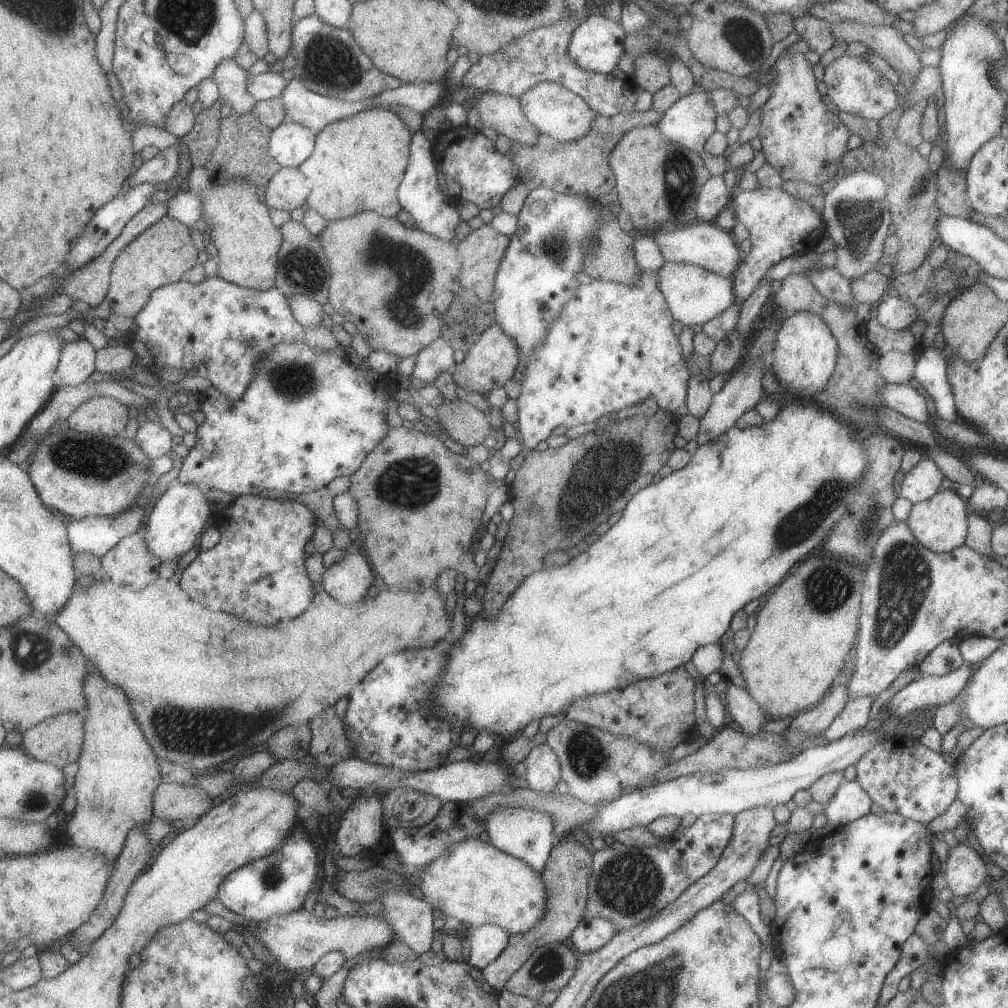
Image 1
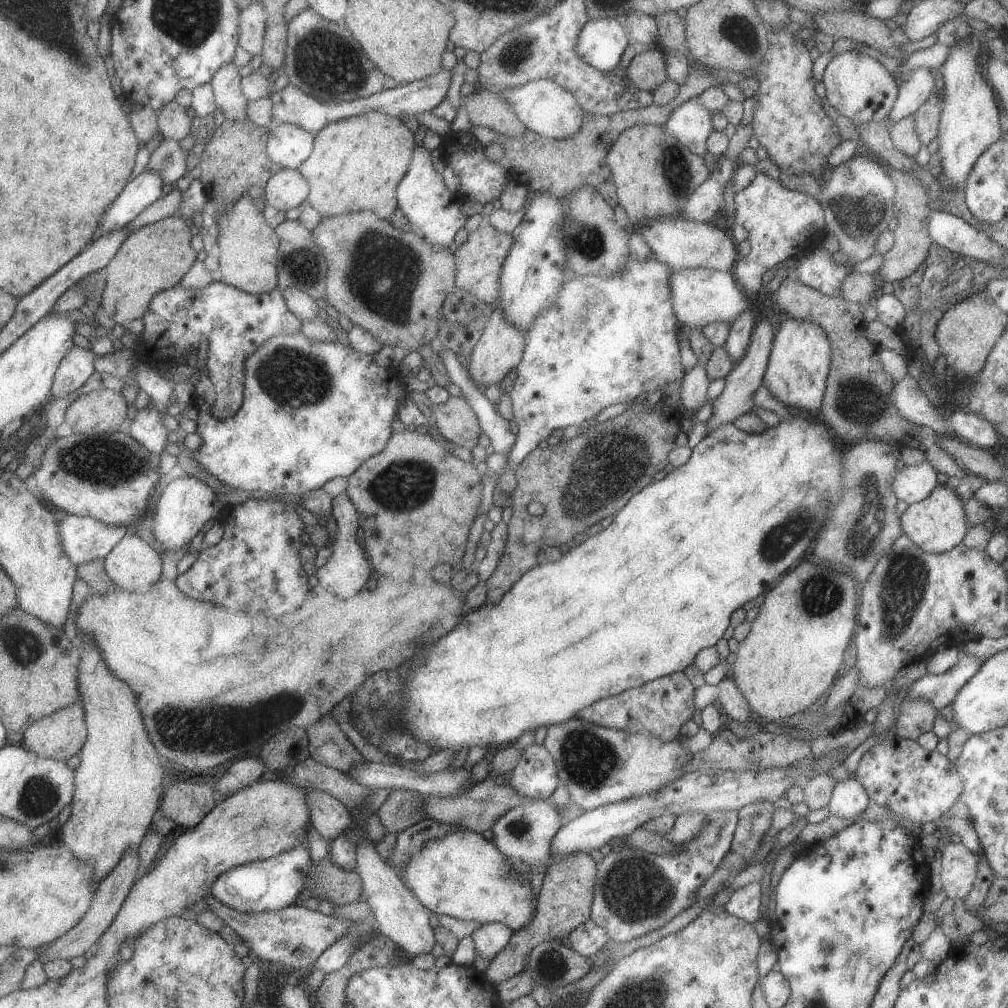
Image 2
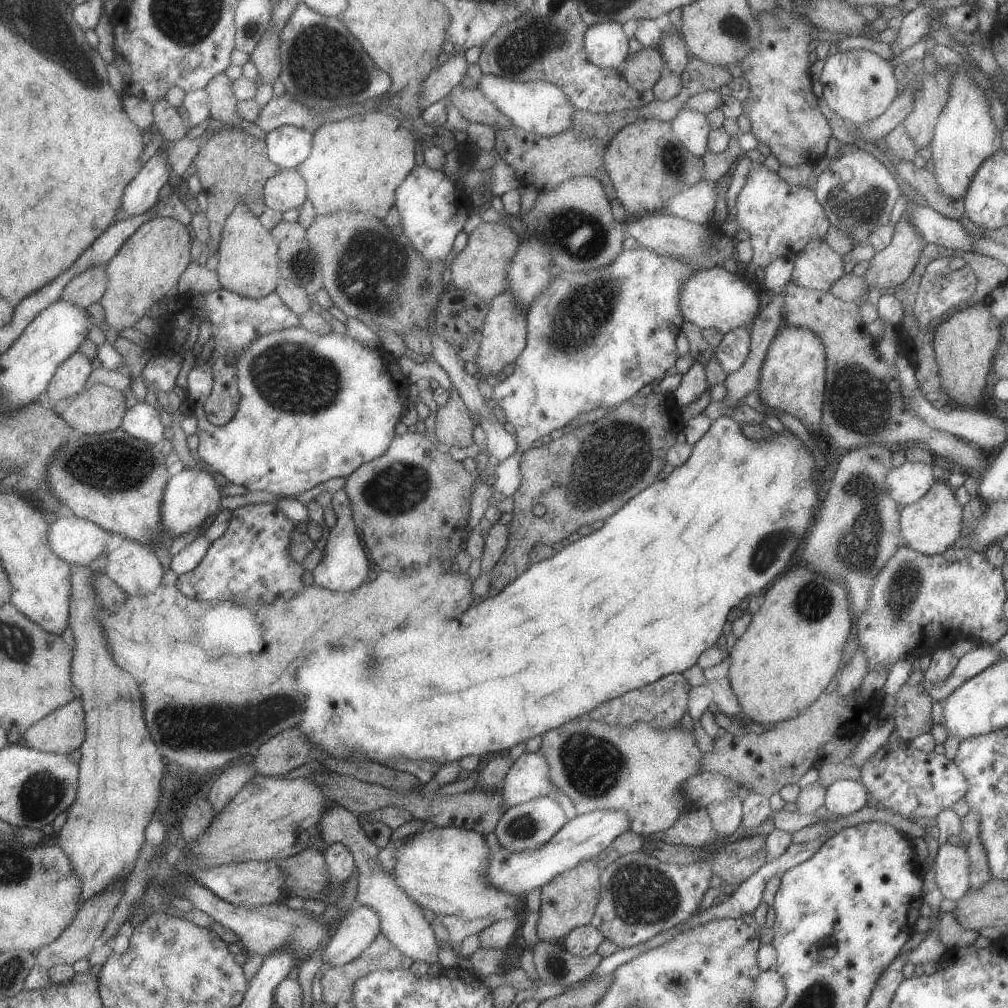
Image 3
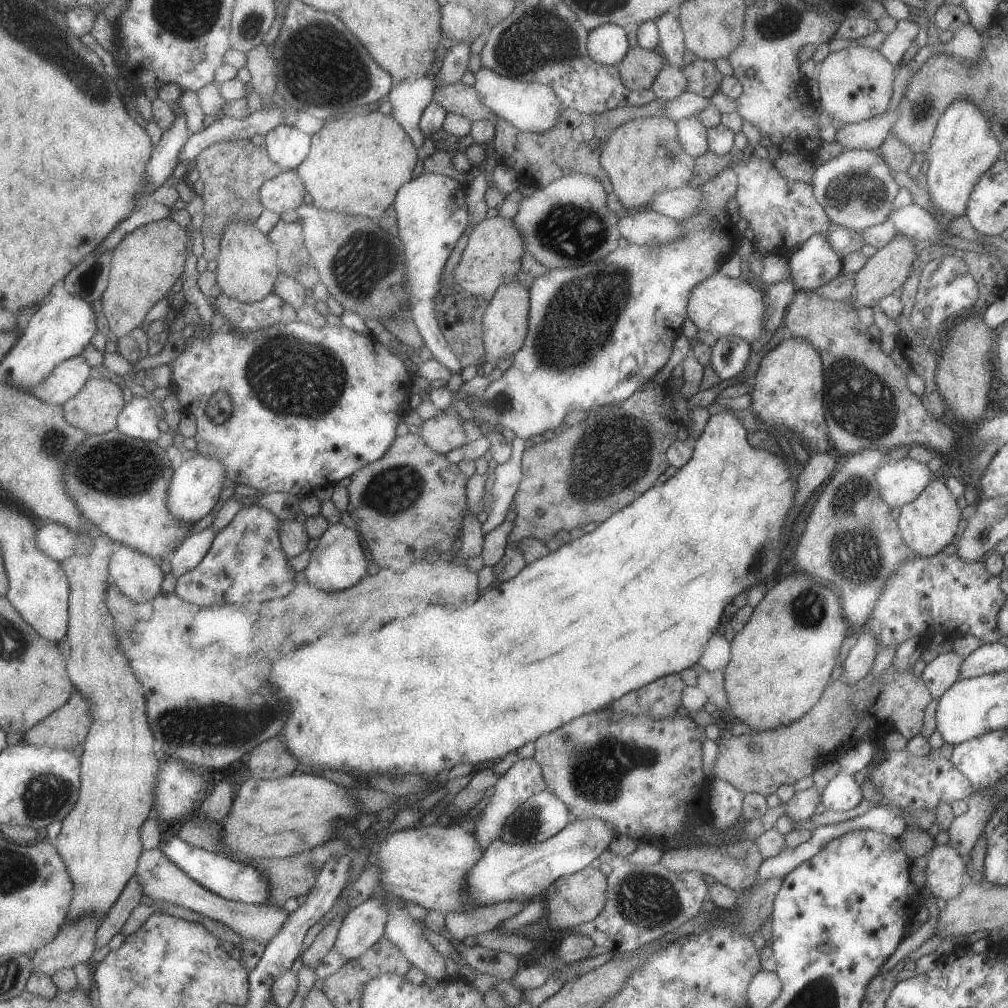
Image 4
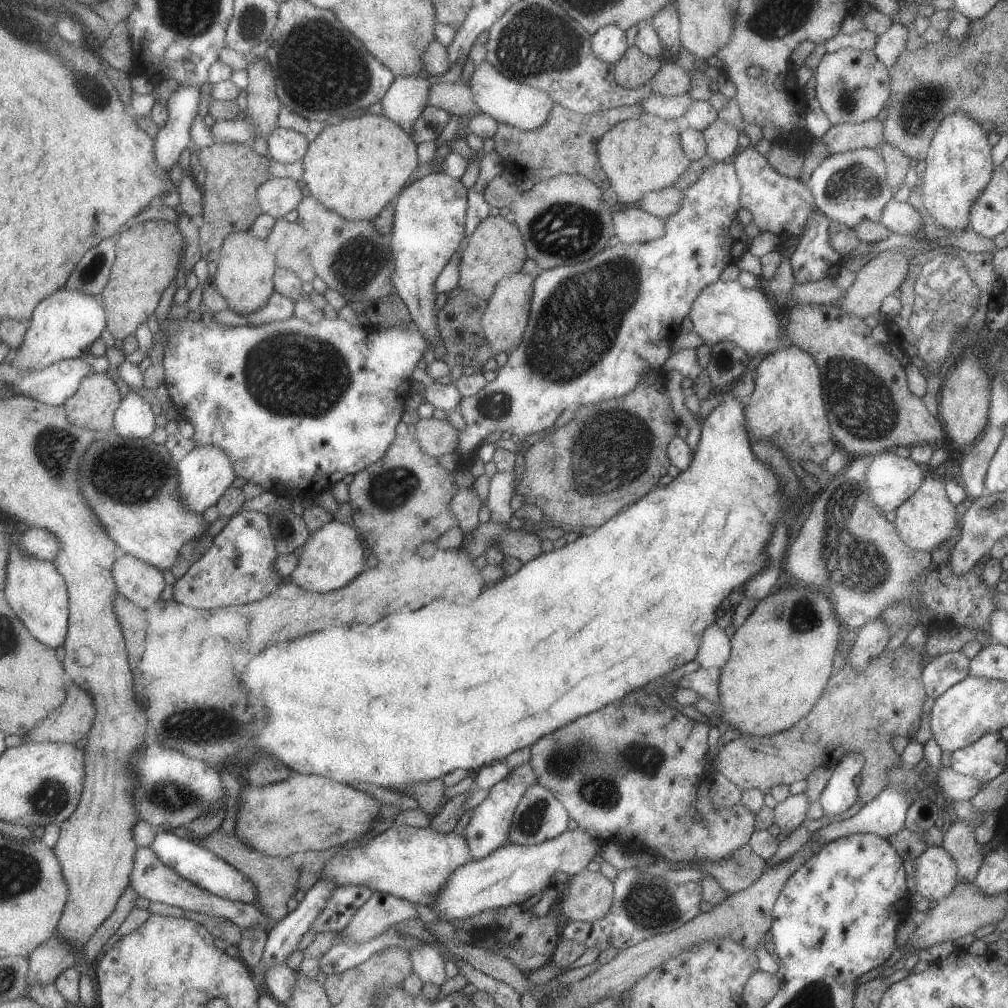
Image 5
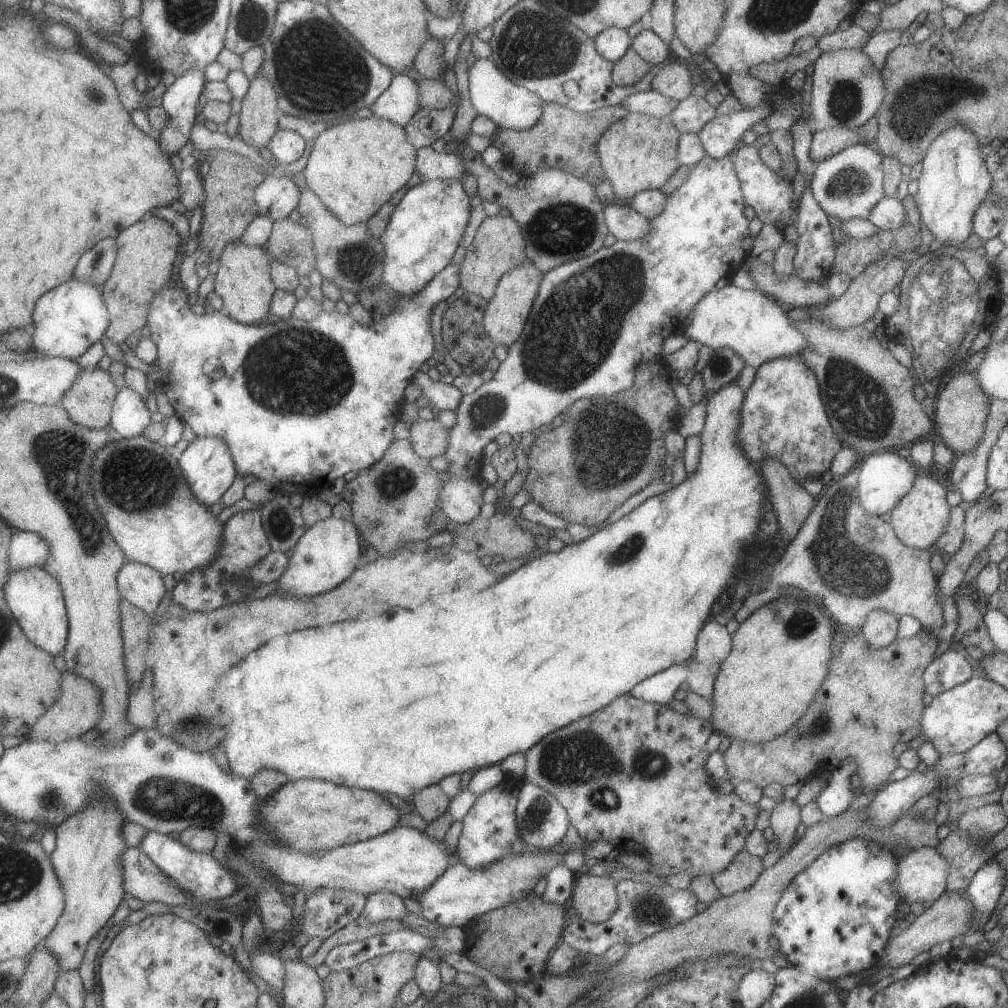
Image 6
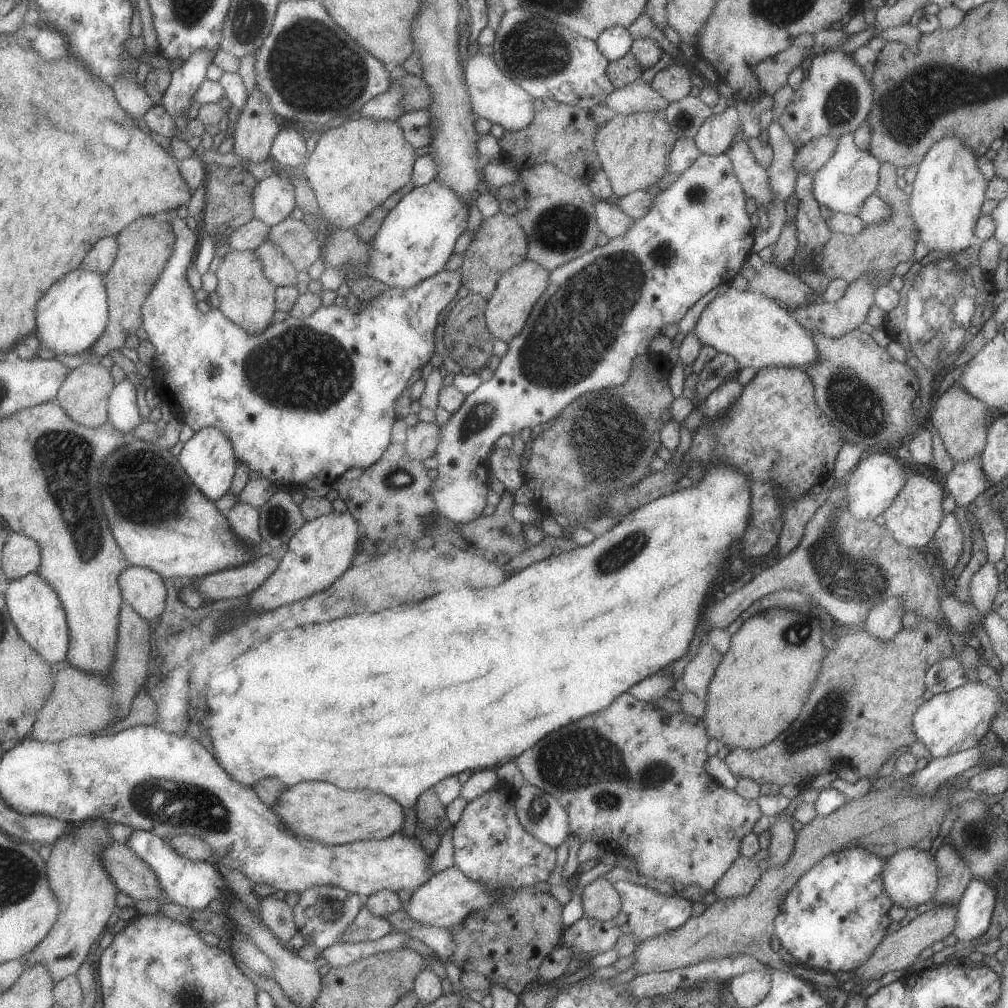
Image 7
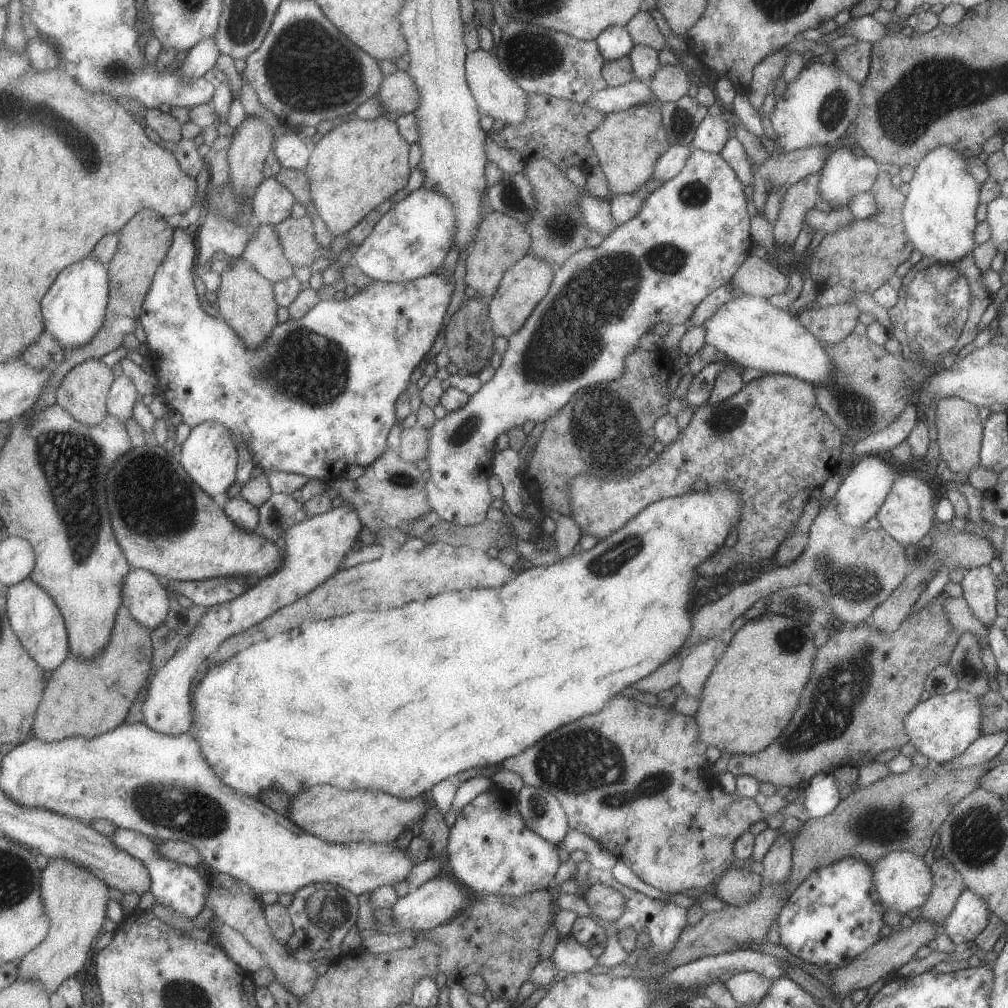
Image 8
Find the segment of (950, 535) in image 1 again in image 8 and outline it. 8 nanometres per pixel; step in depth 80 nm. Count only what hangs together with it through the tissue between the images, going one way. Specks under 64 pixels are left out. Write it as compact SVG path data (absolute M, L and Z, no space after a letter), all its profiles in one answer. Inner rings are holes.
M899 472L895 476L895 480L891 482L889 494L887 494L885 502L879 506L875 518L879 522L880 529L893 541L903 546L916 546L919 540L927 535L931 524L933 524L937 499L933 488L923 478Z

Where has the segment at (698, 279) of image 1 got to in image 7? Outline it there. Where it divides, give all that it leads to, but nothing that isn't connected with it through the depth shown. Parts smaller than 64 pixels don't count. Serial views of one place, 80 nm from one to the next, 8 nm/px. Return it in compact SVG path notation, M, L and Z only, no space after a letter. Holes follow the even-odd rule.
M727 288L703 308L697 321L690 332L699 338L702 345L731 356L739 370L751 367L759 371L771 366L787 366L805 372L809 364L817 362L817 348L811 334L795 322L790 309L756 291L739 292Z

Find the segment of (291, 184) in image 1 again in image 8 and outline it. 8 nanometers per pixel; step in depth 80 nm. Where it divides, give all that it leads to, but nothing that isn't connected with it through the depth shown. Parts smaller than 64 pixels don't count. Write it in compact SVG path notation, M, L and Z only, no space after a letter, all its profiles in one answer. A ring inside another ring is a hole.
M265 177L253 192L252 216L261 224L277 225L290 217L293 196L275 178Z

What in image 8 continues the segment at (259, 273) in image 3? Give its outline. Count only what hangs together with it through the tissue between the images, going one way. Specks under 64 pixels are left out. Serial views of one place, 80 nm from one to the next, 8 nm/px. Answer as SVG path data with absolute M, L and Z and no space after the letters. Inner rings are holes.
M243 258L231 259L229 268L219 275L220 283L215 290L217 300L214 304L222 319L243 342L245 346L257 347L267 342L276 320L277 304L273 298L272 283L261 277Z

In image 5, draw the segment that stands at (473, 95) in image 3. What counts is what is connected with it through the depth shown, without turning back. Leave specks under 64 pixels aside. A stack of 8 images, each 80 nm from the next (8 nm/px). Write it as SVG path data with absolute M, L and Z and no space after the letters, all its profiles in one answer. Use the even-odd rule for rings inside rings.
M437 82L431 84L427 92L427 105L433 108L445 110L449 115L457 117L473 117L479 113L479 108L475 106L468 84L461 82L447 84L446 82Z

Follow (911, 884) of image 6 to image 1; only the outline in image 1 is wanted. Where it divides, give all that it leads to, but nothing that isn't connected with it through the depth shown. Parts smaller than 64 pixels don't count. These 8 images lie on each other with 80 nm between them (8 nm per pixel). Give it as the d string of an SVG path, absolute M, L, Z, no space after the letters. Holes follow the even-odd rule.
M957 844L949 848L943 875L947 888L953 894L953 897L968 896L977 886L987 878L989 872L983 864L983 860L969 846Z

